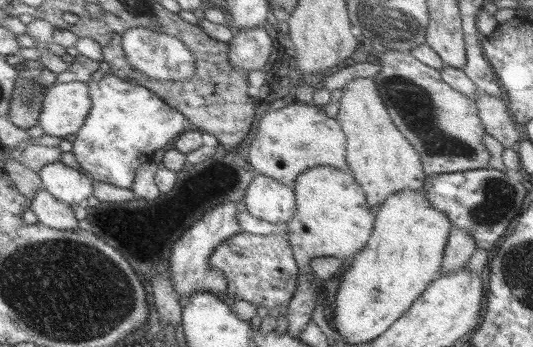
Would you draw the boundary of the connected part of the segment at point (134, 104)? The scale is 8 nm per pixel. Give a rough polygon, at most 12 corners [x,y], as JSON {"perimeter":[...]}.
{"perimeter":[[87,81],[72,142],[93,181],[132,186],[136,168],[189,121],[142,84]]}

